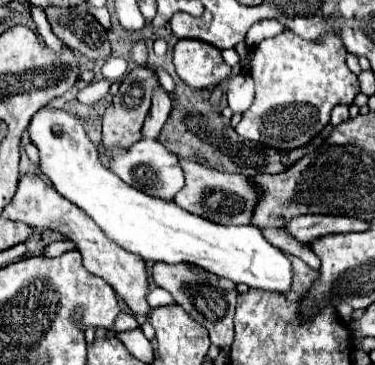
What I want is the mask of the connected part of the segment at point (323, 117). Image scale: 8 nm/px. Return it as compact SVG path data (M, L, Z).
M283 30L275 38L267 38L261 44L257 44L253 48L251 62L251 76L255 80L255 100L237 124L237 134L241 134L247 140L263 142L285 152L295 150L307 144L313 136L317 136L329 124L329 114L333 106L349 106L353 104L353 98L359 94L359 80L345 64L349 52L343 46L345 44L341 42L341 38L337 38L337 34L333 34L333 30L329 30L329 34L325 34L325 38L319 38L317 42L303 40L291 30Z

